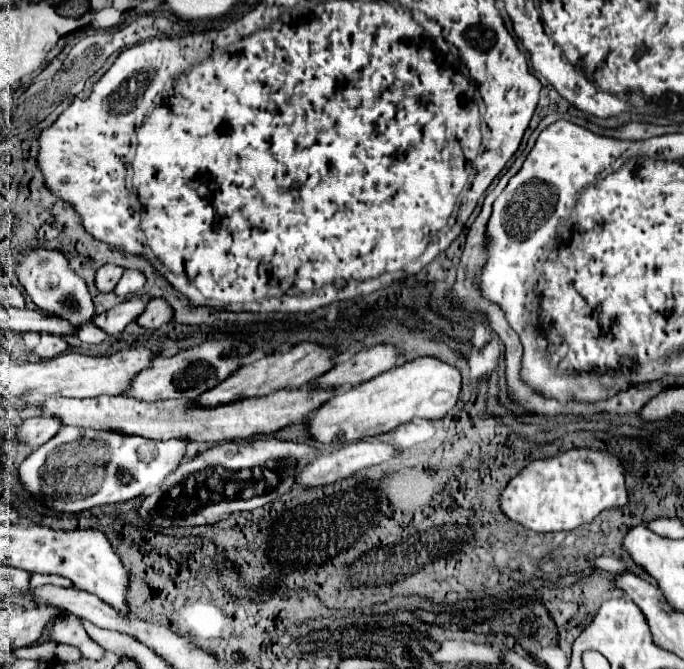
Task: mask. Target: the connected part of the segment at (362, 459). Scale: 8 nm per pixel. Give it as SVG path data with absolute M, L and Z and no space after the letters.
M355 442L347 444L333 454L319 454L297 476L295 486L325 486L349 478L361 468L369 468L393 458L397 450L385 442Z

